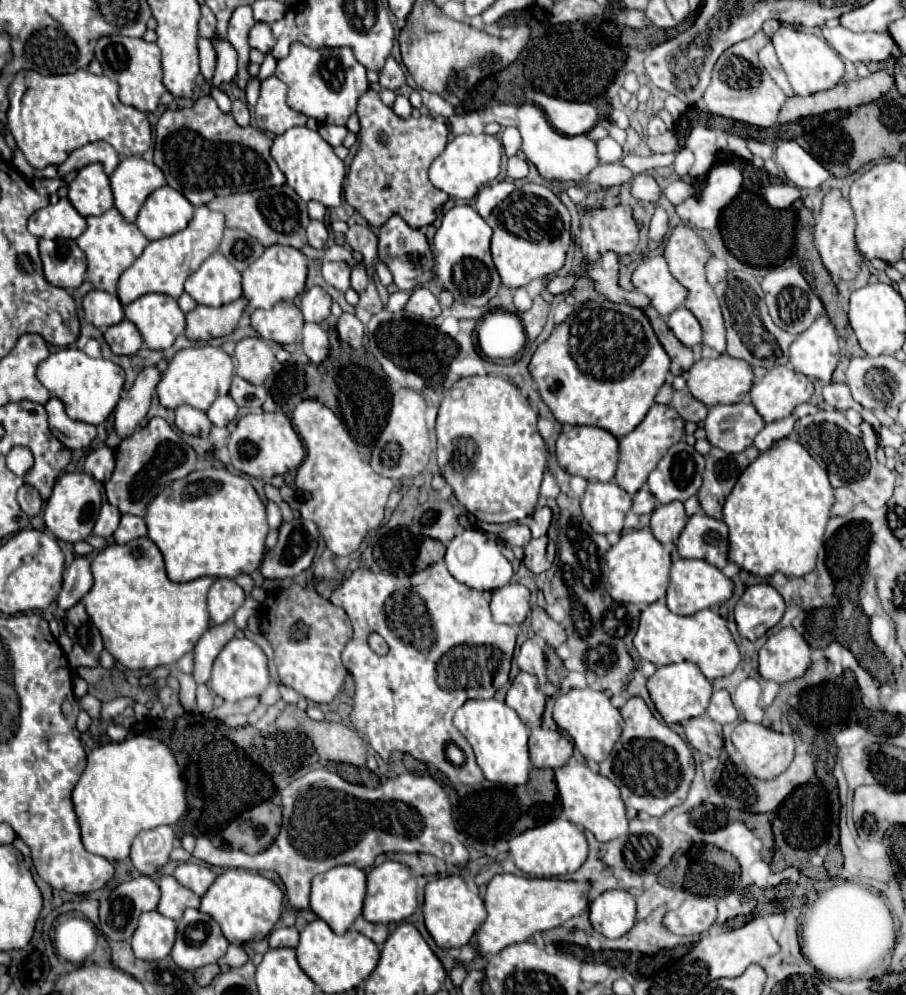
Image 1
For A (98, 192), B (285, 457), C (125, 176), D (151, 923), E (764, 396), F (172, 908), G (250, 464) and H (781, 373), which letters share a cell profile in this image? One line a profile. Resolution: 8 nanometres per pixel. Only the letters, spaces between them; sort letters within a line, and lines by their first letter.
A
B G
C
D
E H
F

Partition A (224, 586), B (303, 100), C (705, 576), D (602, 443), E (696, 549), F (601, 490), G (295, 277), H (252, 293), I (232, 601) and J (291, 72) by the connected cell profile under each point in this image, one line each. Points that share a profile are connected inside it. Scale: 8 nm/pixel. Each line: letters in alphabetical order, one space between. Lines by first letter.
A I
B J
C
D
E
F
G H

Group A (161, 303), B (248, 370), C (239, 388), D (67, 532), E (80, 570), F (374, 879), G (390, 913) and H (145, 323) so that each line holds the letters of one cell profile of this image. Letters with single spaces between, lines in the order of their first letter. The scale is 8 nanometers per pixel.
A H
B
C
D
E
F G

